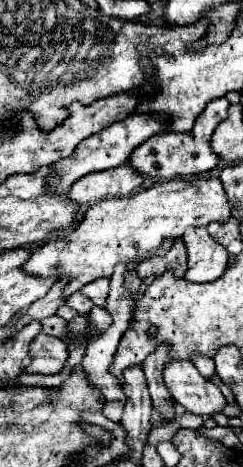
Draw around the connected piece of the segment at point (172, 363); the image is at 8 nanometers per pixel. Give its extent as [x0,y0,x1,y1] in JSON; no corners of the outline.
[163,359,225,417]

